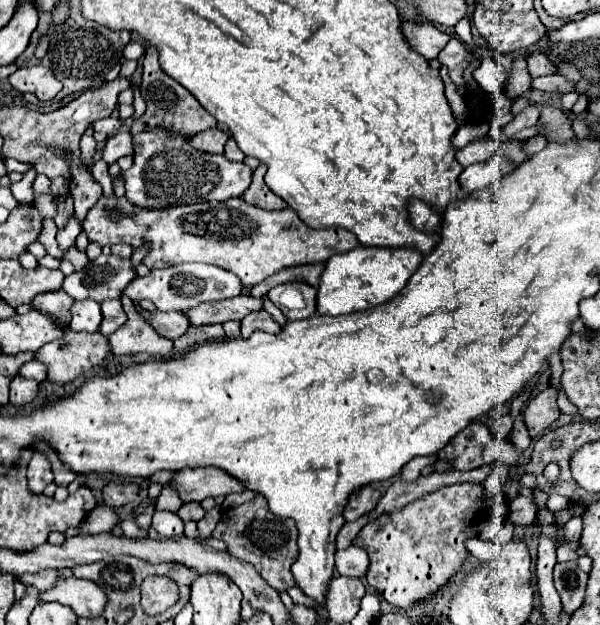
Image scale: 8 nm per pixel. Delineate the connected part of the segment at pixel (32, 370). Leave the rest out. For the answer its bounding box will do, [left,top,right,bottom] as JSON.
[18,360,47,382]

